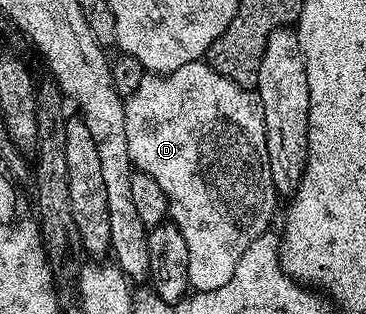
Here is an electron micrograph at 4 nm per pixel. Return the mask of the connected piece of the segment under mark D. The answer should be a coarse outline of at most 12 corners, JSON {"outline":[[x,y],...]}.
{"outline":[[188,63],[124,100],[193,291],[231,281],[279,196],[263,105]]}

